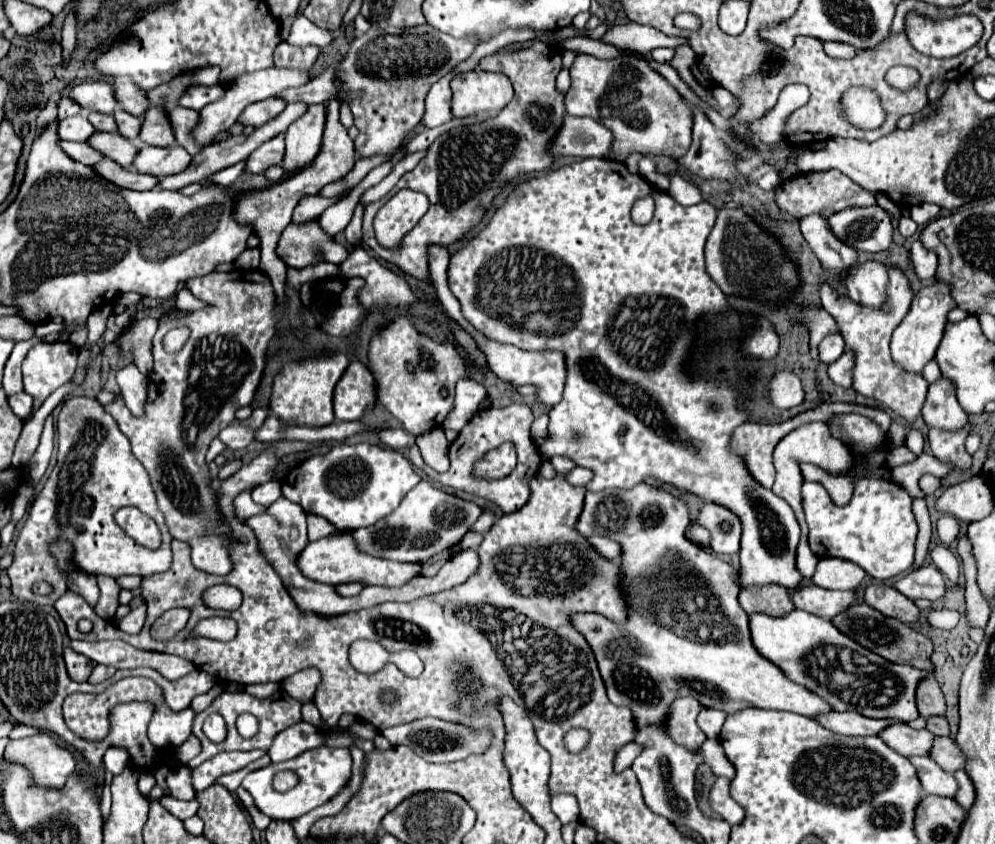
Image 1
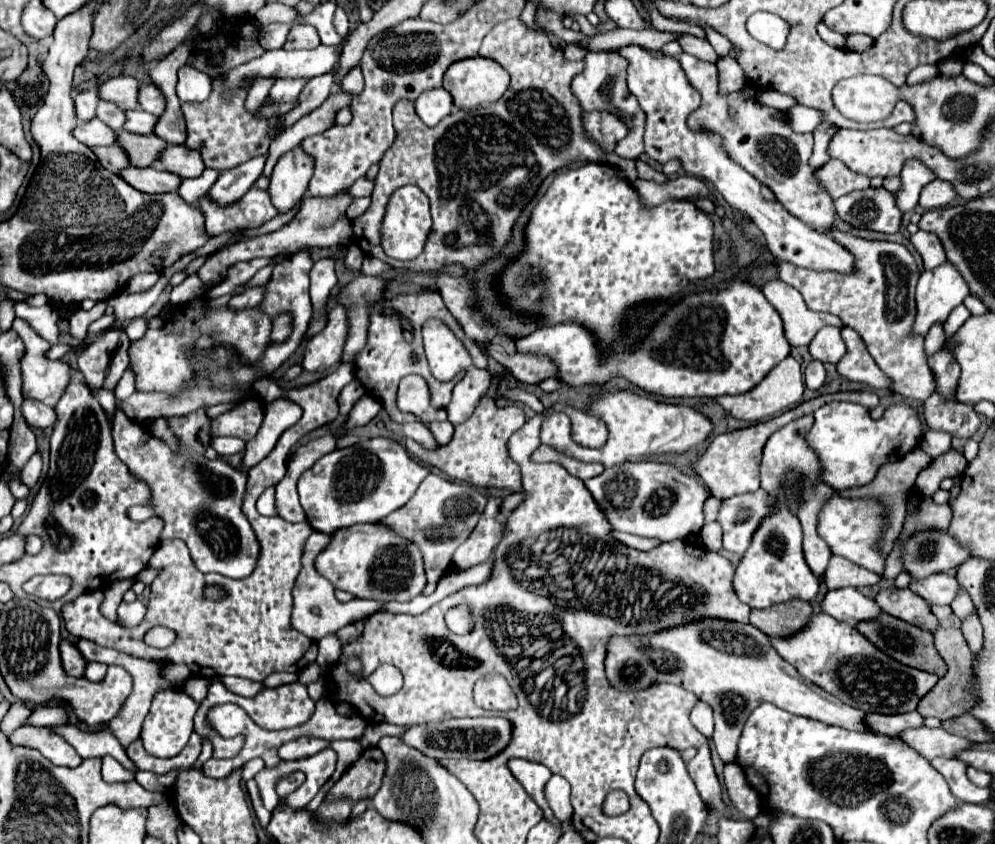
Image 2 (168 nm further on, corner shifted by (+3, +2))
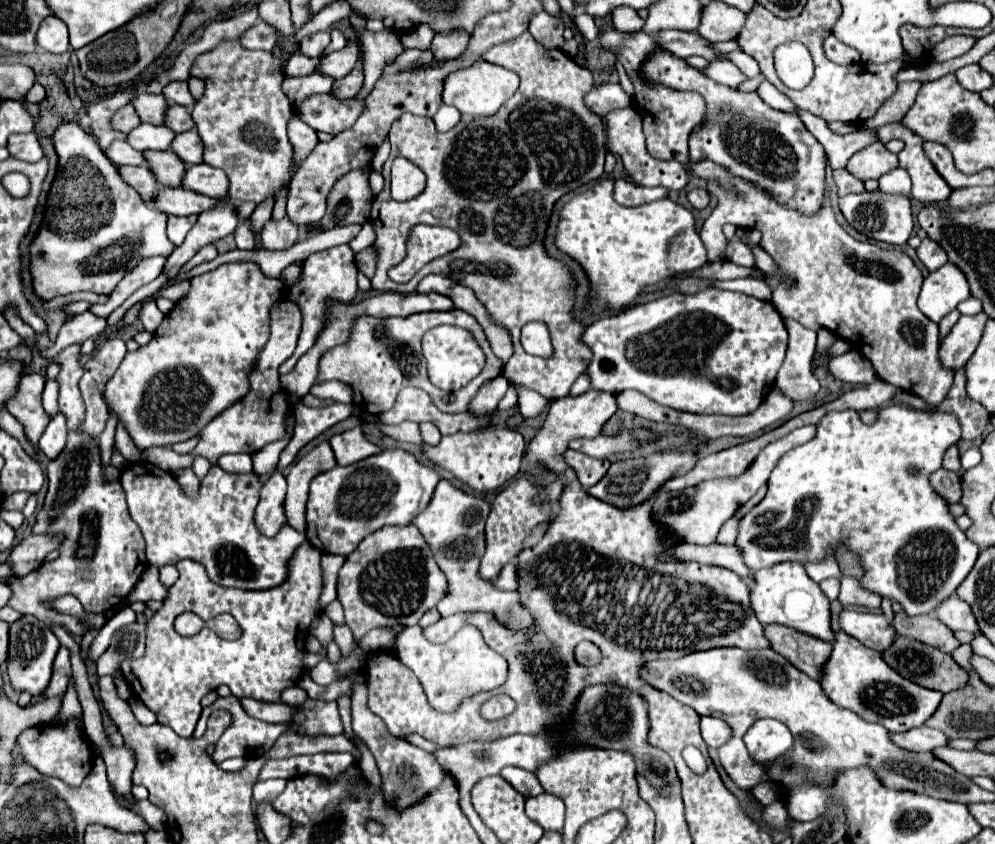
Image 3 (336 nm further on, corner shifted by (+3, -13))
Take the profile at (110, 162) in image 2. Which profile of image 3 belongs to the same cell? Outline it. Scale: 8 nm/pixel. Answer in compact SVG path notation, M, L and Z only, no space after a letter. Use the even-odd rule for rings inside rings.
M147 164L143 166L119 166L119 176L127 186L131 186L147 204L151 204L153 194L157 190L157 182Z

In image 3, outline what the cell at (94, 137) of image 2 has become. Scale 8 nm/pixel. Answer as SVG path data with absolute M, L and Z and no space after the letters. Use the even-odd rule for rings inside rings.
M113 140L113 144L105 150L105 156L113 162L113 164L129 164L129 166L139 166L145 164L143 152L131 148L125 140Z

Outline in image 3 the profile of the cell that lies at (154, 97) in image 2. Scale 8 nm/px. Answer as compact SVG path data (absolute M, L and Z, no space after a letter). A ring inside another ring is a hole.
M169 104L167 112L165 112L165 126L173 132L185 132L193 128L193 120L187 108L177 106L177 104Z

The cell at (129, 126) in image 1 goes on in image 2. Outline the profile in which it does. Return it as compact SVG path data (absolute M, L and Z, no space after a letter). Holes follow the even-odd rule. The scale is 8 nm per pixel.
M133 109L133 111L127 111L127 121L123 129L131 133L139 133L139 135L149 135L155 129L155 121L159 121L159 117L141 109Z

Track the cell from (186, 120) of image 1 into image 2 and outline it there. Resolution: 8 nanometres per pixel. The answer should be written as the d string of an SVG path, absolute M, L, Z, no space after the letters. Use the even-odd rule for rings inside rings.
M217 75L213 77L213 91L207 101L181 103L181 109L187 119L187 133L189 133L185 147L197 149L203 155L205 165L217 171L233 169L235 165L241 165L243 161L249 161L251 157L267 153L271 143L271 131L281 125L281 115L259 117L259 109L247 111L245 89L239 89L239 93L231 93L233 97L229 99L225 99L223 93L225 93L223 75Z

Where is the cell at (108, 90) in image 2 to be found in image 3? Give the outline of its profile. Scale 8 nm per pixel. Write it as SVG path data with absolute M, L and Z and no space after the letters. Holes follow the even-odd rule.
M137 94L137 98L131 100L137 116L141 122L149 124L163 124L163 108L167 108L167 100L163 96L155 94Z

